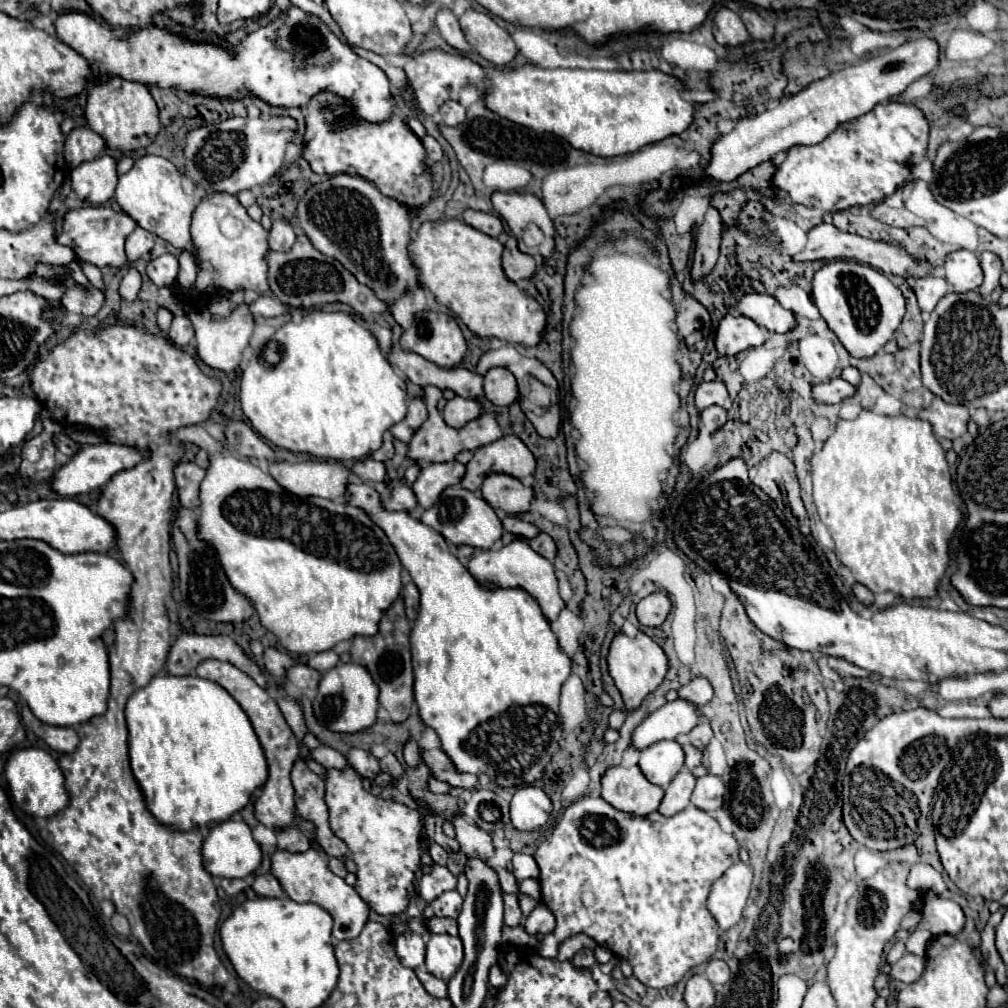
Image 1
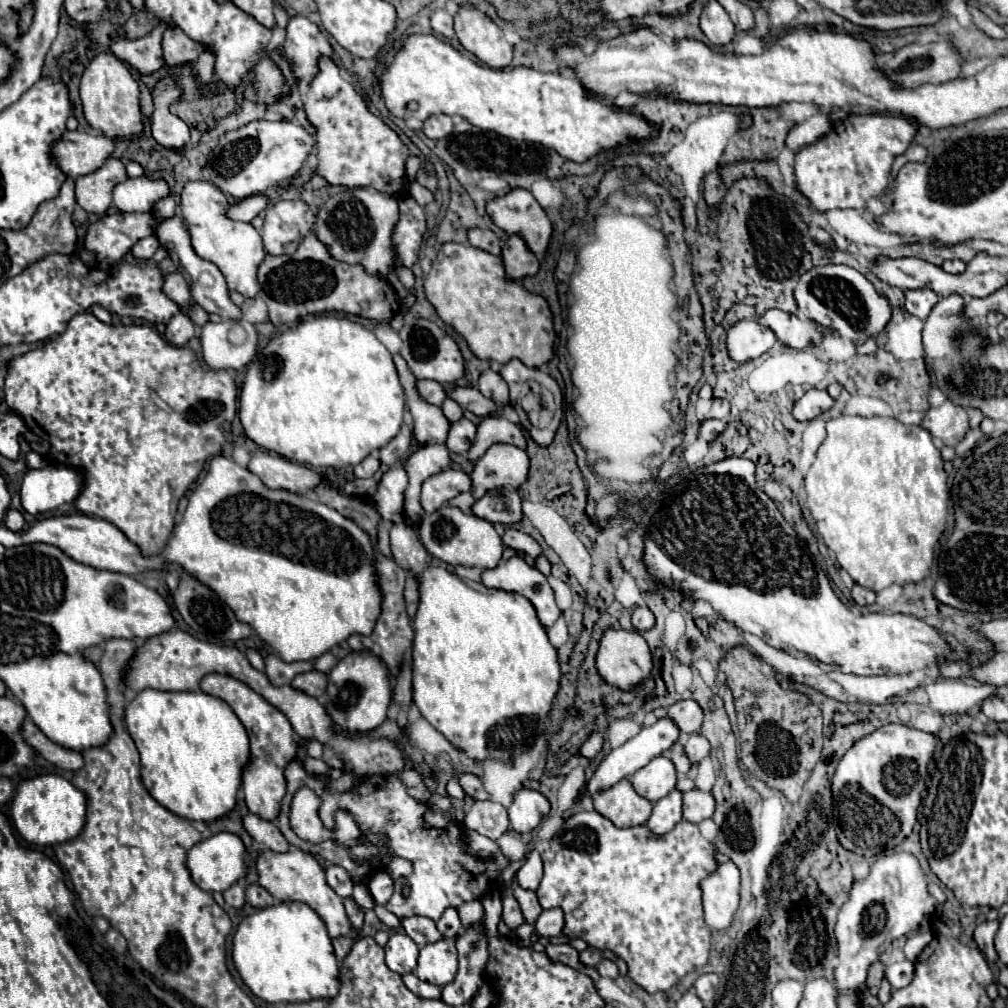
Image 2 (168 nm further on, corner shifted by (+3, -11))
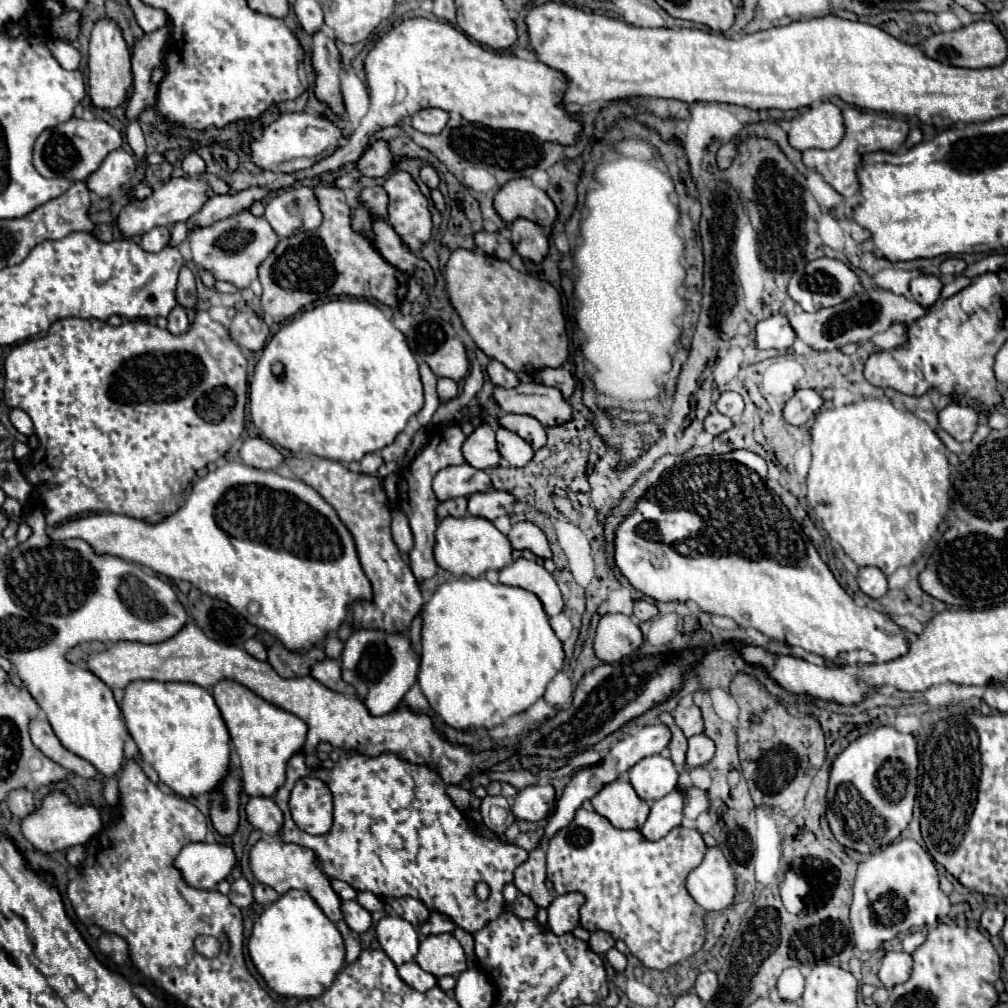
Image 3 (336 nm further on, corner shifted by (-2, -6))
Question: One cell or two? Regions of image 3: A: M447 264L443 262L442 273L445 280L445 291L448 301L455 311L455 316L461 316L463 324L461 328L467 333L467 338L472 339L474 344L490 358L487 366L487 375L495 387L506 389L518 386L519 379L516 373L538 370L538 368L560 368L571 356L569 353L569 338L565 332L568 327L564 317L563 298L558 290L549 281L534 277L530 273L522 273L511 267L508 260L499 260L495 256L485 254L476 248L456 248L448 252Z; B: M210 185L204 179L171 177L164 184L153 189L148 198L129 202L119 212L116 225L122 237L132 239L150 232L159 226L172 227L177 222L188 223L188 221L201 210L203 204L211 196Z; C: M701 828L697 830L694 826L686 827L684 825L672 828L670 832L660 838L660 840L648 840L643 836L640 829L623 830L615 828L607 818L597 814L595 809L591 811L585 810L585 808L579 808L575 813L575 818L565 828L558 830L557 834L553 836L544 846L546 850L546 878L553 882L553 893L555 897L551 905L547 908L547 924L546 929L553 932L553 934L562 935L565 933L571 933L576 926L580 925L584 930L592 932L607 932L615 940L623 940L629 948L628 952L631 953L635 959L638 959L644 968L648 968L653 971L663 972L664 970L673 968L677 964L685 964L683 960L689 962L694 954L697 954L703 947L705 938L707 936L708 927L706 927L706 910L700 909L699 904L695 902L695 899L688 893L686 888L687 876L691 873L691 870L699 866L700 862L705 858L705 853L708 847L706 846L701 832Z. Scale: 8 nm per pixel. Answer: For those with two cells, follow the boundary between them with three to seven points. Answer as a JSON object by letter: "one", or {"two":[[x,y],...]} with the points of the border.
{"A":{"two":[[490,359],[496,359],[508,369],[516,372]]},"B":"one","C":{"two":[[555,895],[577,891],[583,897],[583,901],[578,908],[578,921],[580,924]]}}

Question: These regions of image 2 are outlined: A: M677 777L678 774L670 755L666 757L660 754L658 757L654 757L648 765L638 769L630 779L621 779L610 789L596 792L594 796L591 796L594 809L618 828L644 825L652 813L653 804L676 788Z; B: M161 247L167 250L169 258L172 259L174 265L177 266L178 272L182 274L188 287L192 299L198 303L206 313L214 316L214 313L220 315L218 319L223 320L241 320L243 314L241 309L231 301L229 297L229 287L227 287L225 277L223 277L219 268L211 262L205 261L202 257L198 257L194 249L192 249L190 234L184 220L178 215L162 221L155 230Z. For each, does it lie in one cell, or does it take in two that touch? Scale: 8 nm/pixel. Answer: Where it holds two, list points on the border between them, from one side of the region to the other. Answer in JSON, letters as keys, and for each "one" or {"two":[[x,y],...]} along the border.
{"A":{"two":[[630,779],[631,786],[641,796],[653,803]]},"B":"one"}

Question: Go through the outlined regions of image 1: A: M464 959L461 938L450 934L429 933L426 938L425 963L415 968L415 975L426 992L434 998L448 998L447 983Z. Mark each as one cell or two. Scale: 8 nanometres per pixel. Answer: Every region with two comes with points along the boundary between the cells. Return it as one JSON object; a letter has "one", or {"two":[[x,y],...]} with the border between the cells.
{"A":{"two":[[424,964],[424,967],[430,973],[440,977],[446,983]]}}

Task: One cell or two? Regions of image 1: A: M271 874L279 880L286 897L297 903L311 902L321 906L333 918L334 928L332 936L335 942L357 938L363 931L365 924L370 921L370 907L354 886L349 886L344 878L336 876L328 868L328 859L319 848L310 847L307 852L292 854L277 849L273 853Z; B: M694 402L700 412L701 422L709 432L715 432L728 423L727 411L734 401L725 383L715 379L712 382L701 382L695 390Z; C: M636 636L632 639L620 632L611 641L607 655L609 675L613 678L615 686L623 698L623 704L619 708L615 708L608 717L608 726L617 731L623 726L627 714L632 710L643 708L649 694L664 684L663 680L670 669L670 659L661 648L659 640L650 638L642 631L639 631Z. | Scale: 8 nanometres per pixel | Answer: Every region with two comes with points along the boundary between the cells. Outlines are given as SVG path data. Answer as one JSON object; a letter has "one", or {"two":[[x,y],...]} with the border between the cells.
{"A":"one","B":{"two":[[727,409],[713,404],[699,411]]},"C":"one"}

